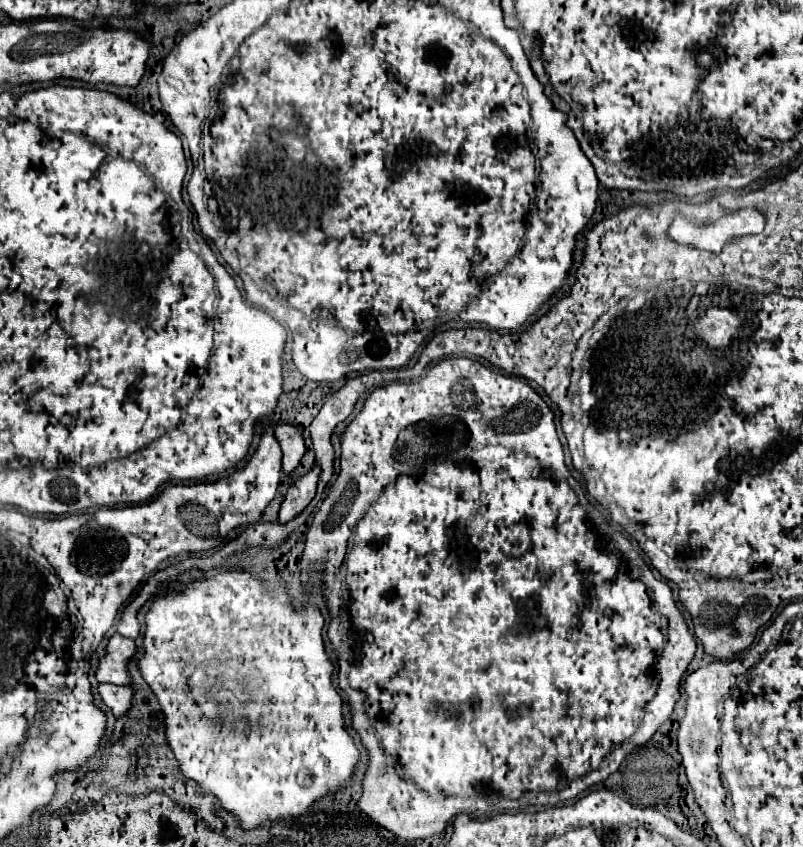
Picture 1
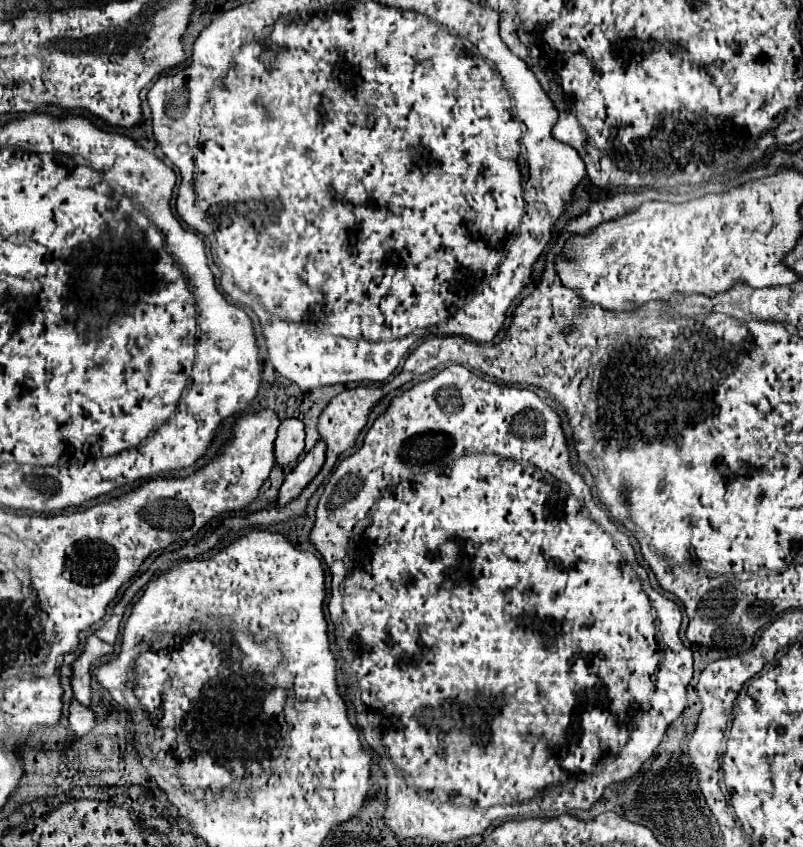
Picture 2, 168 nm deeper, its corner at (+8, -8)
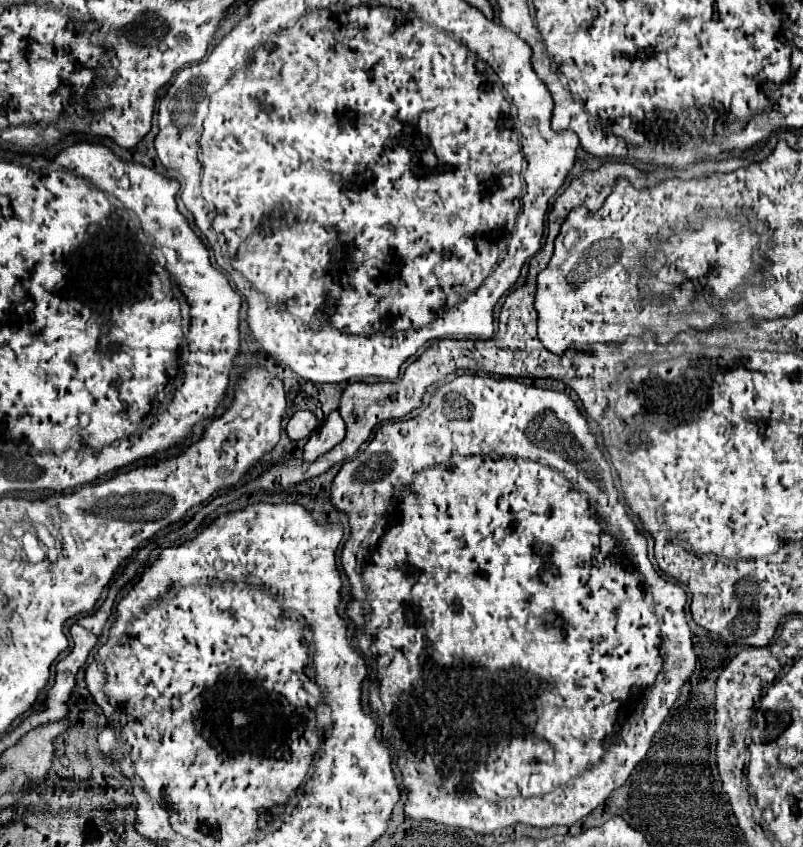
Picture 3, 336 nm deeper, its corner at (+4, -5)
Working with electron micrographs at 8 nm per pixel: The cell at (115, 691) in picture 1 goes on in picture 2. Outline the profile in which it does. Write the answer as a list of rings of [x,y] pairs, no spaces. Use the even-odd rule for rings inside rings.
[[[72,701],[70,713],[68,713],[68,723],[70,723],[70,739],[66,739],[66,743],[64,743],[66,747],[70,745],[72,739],[78,739],[78,737],[86,735],[94,727],[96,717],[88,707],[80,705],[78,701]]]

